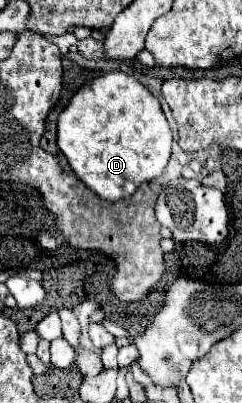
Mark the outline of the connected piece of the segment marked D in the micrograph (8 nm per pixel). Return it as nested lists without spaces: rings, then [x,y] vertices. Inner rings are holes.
[[[105,73],[95,77],[93,83],[83,85],[73,97],[71,103],[61,111],[57,119],[57,145],[67,157],[75,175],[101,199],[119,201],[137,191],[145,181],[159,177],[171,157],[171,129],[161,111],[159,101],[143,87],[137,79],[125,73]]]

